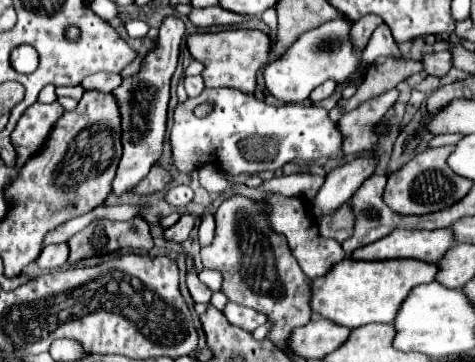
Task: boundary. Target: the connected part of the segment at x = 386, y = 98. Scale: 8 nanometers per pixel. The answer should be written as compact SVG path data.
M393 88L387 94L381 94L365 104L361 104L357 110L347 112L337 122L339 132L343 134L343 154L363 154L371 152L375 148L377 136L373 132L373 126L381 120L381 116L395 104L399 92Z

